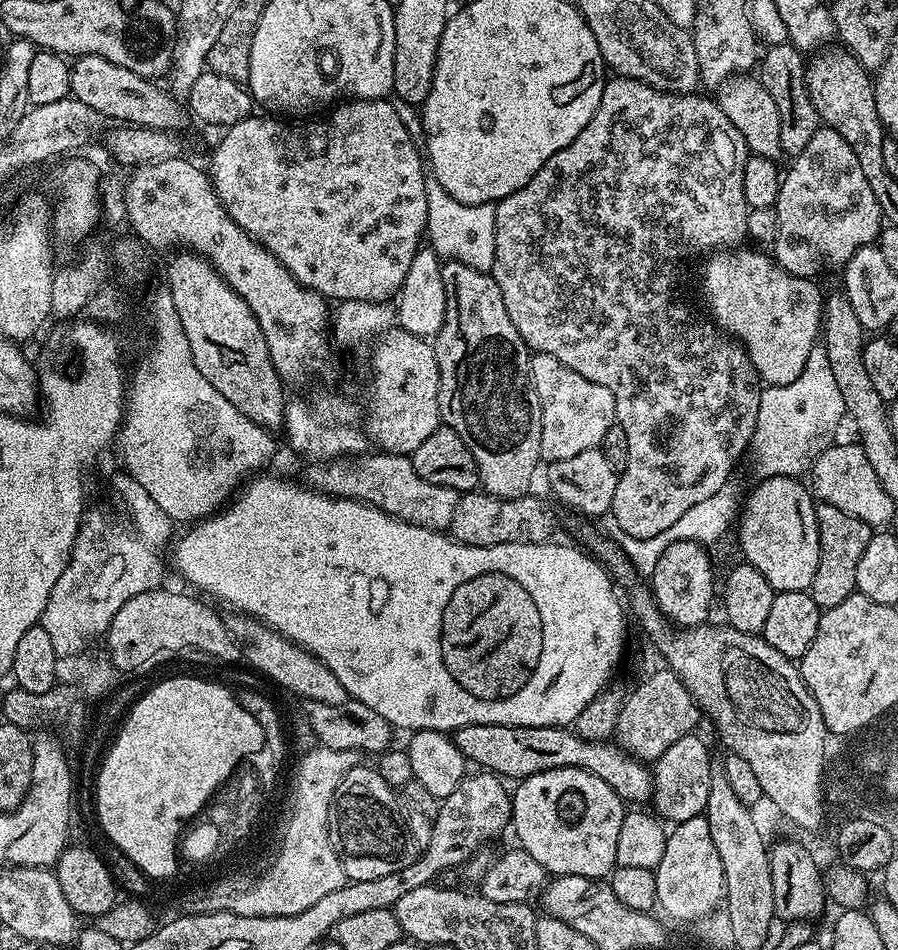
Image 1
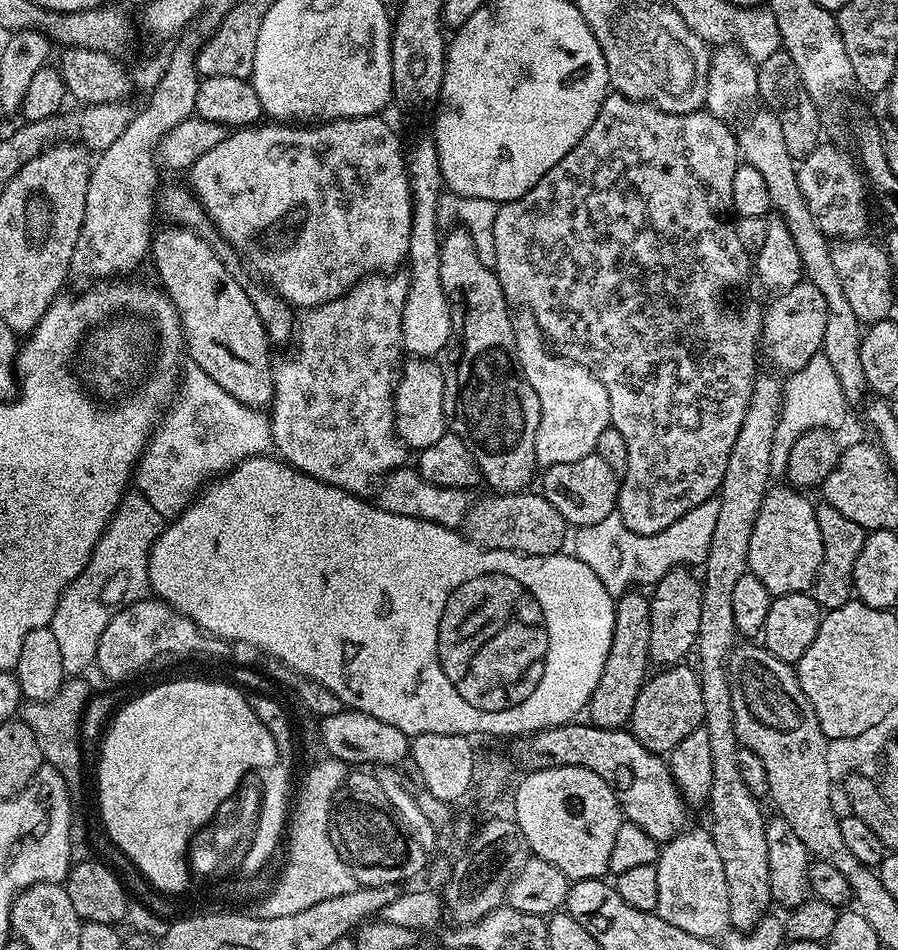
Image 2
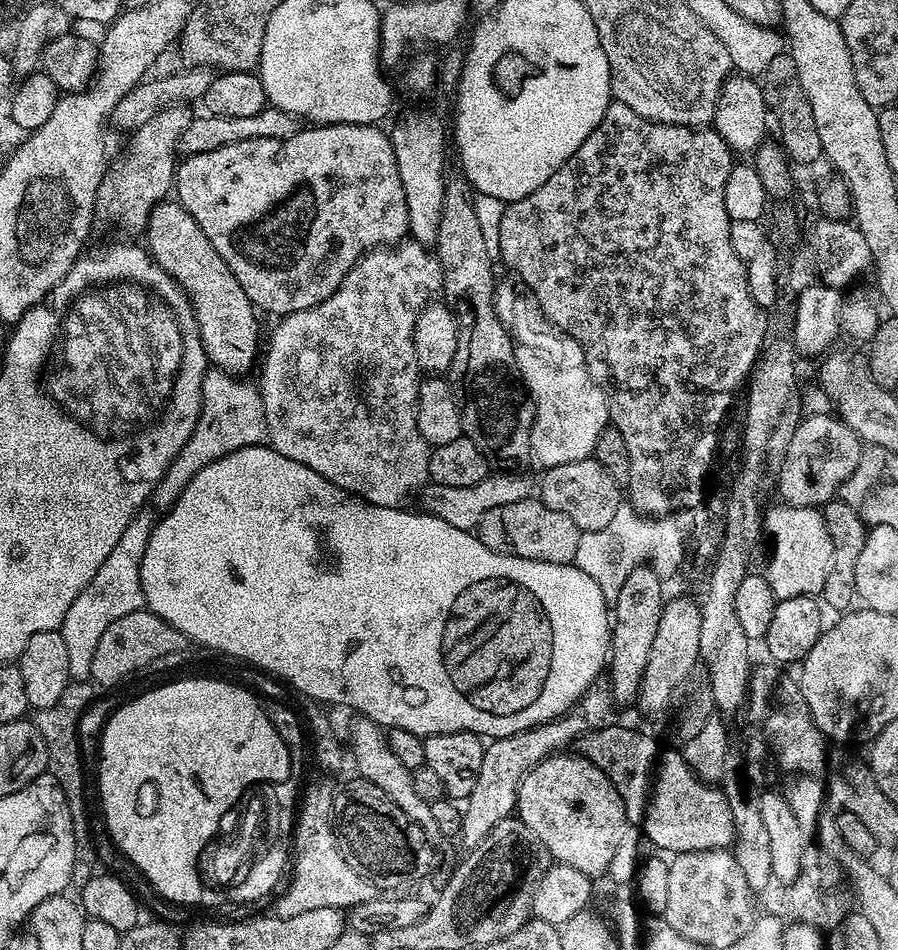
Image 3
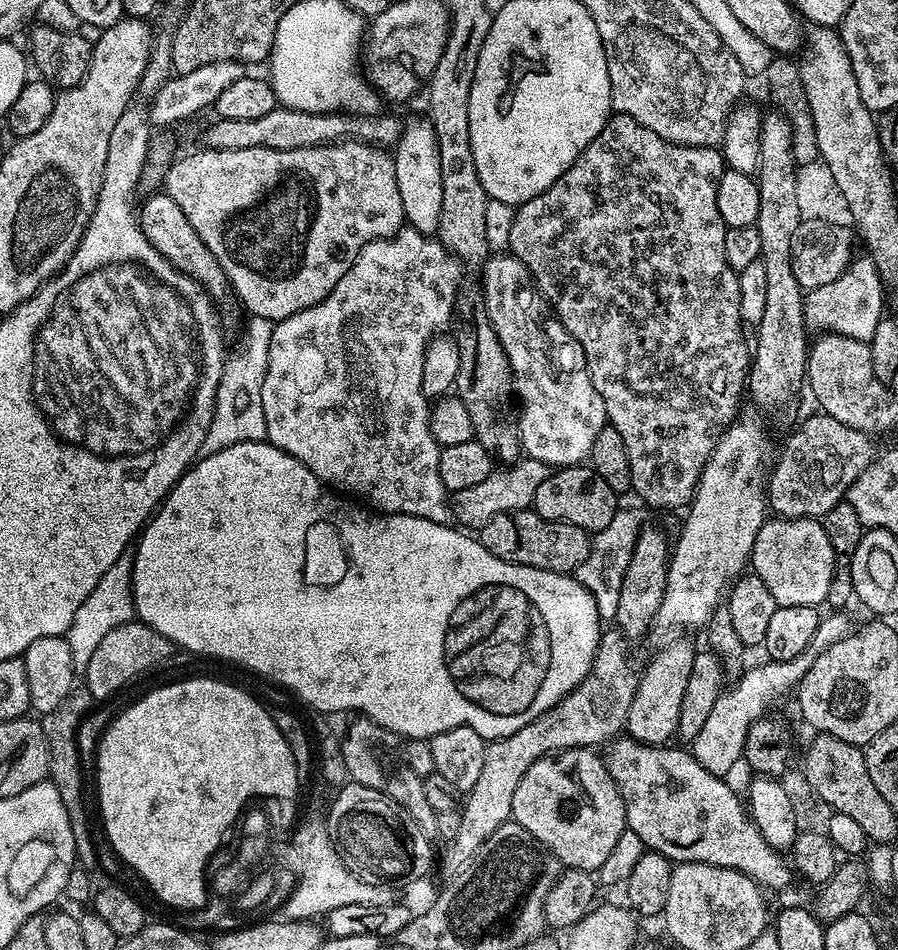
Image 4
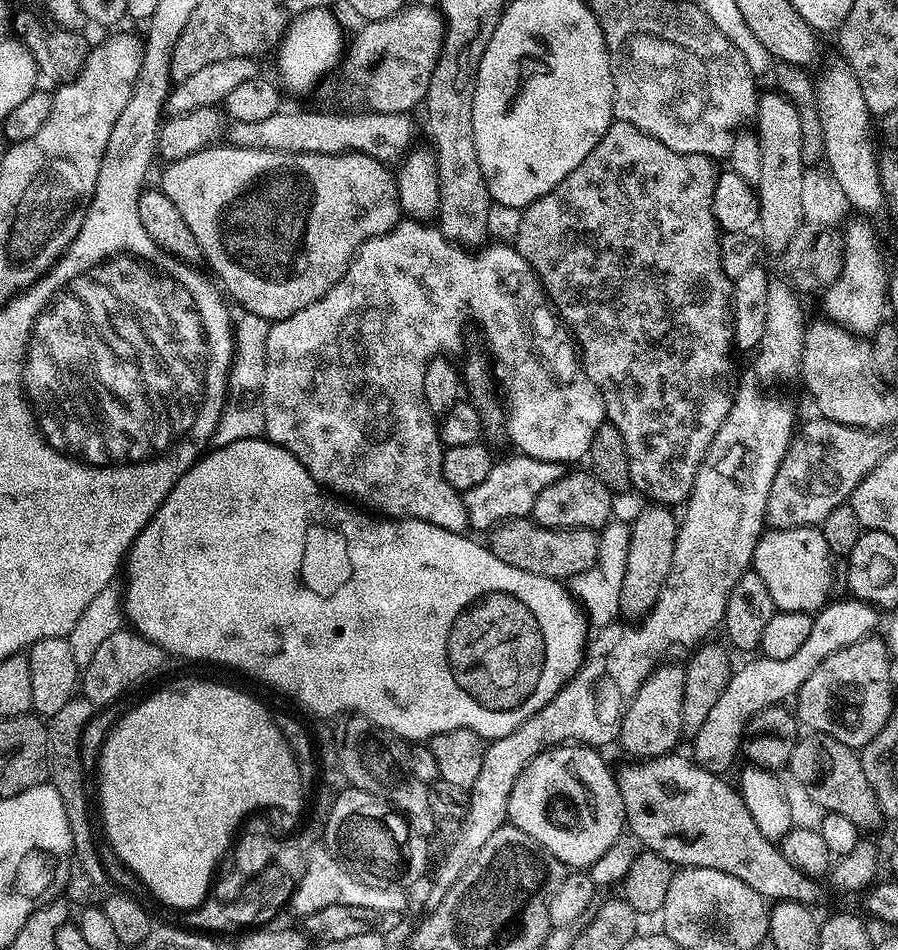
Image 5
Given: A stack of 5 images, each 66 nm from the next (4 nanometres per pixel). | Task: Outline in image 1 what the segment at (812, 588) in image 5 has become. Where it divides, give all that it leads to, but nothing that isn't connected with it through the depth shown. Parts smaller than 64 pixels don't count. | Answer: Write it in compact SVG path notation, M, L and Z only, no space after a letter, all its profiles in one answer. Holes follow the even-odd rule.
M795 476L766 477L759 481L756 489L742 504L742 511L738 516L740 526L740 548L744 551L743 559L770 586L778 592L806 592L814 582L814 574L818 570L820 557L820 539L818 538L818 522L816 521L816 504L814 497L807 487L799 484Z

